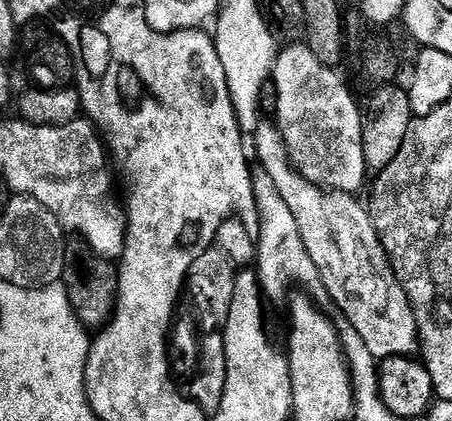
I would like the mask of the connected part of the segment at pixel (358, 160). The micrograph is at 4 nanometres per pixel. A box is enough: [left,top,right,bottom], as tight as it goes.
[272,42,368,194]

